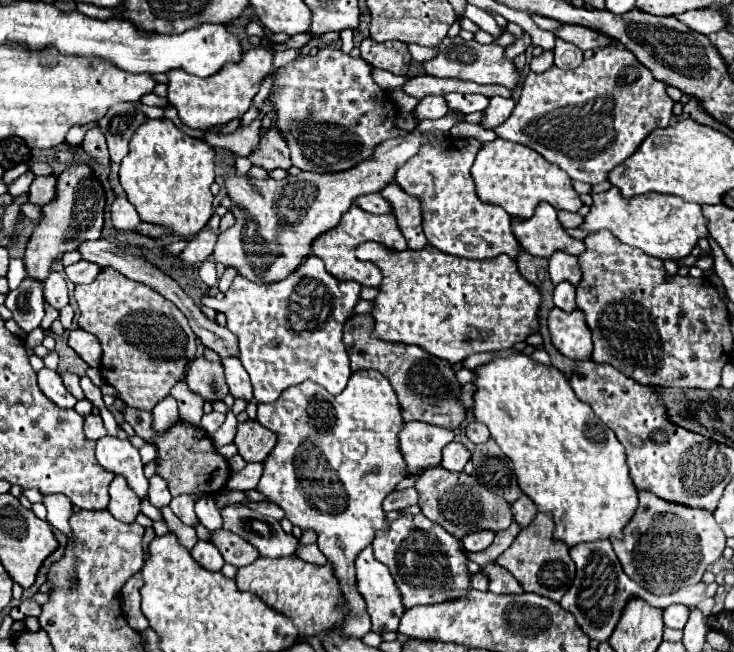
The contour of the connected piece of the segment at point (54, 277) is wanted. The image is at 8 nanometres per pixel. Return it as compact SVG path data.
M50 272L50 276L44 280L44 298L56 310L62 310L68 304L68 288L58 272Z

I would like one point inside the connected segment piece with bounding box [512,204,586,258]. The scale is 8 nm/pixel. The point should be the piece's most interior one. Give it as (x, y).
(542, 235)

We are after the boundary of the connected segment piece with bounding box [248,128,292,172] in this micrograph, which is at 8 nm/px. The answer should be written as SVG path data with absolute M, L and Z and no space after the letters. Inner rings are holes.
M272 128L266 136L262 136L260 140L260 148L256 152L252 152L248 156L252 160L254 166L262 166L268 172L274 168L290 168L290 152L288 152L288 144L284 138L280 138L280 132L276 132L276 128Z

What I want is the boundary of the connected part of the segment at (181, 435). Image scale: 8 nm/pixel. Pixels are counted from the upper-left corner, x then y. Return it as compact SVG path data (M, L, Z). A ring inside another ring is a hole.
M124 406L122 414L124 420L134 428L136 436L156 448L156 474L168 482L172 496L188 494L194 498L194 502L198 502L202 496L216 494L226 486L230 476L228 460L216 452L210 436L202 428L196 428L188 422L176 422L166 432L156 432L152 426L152 412Z

